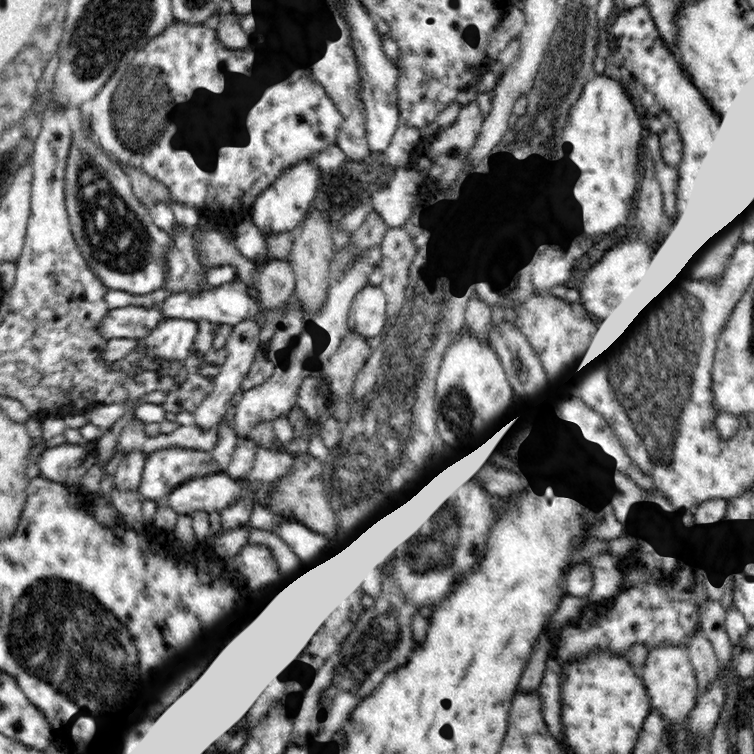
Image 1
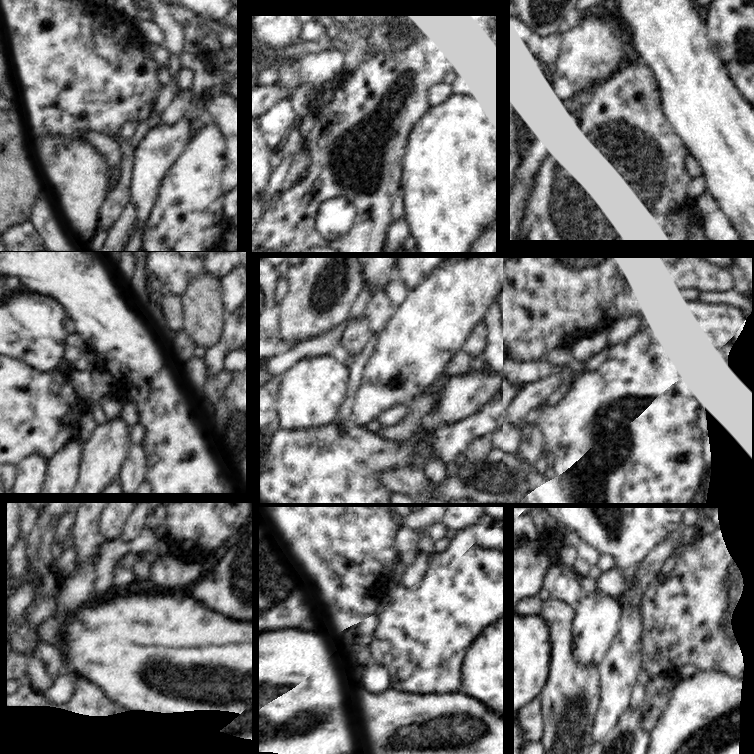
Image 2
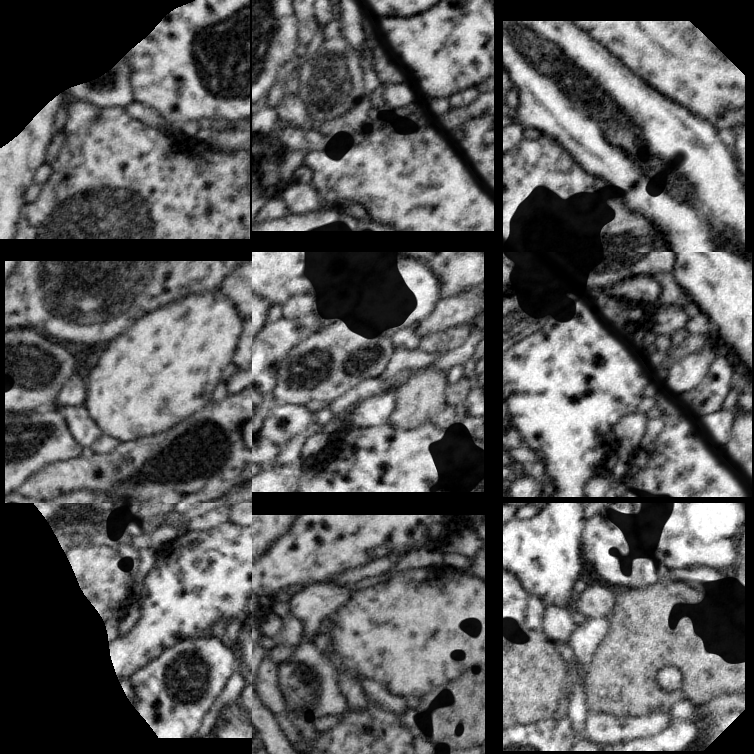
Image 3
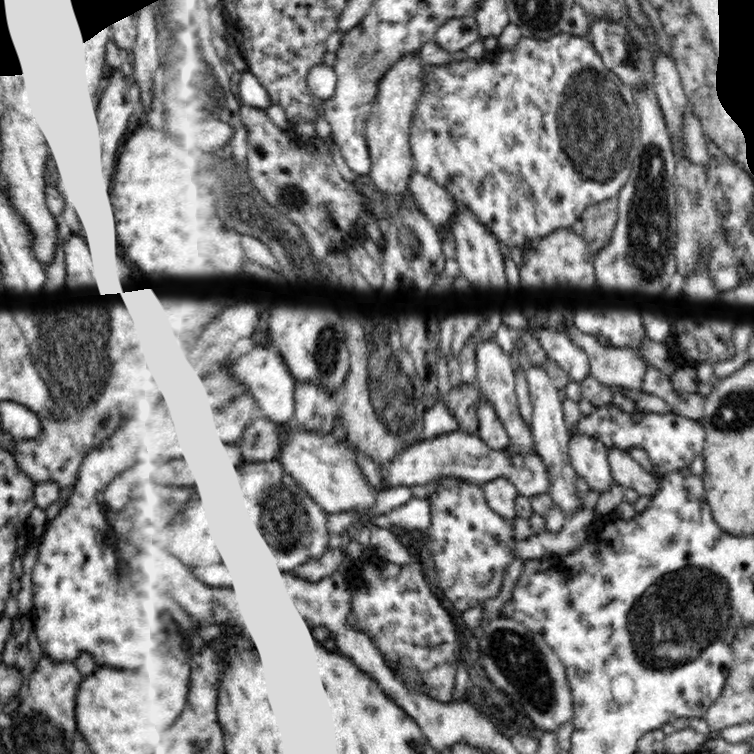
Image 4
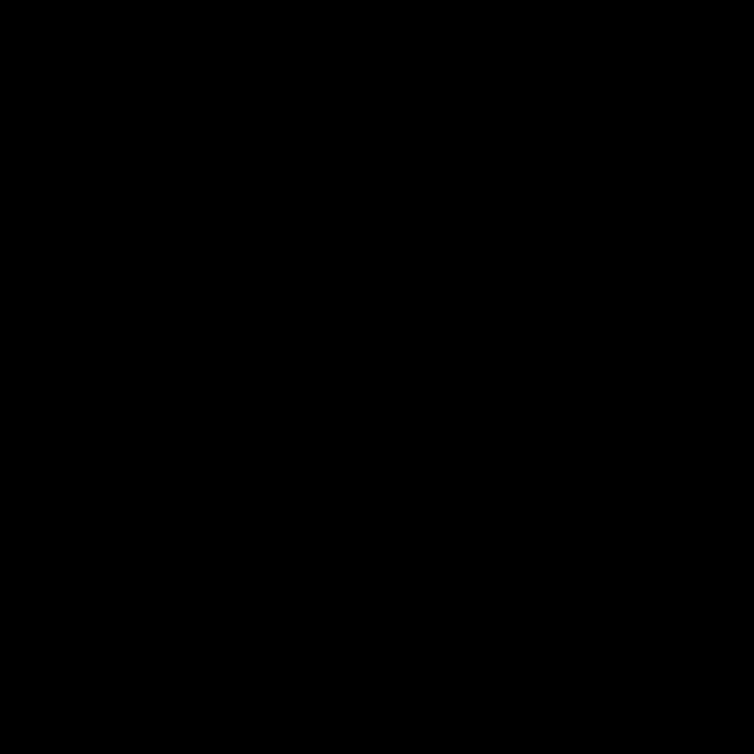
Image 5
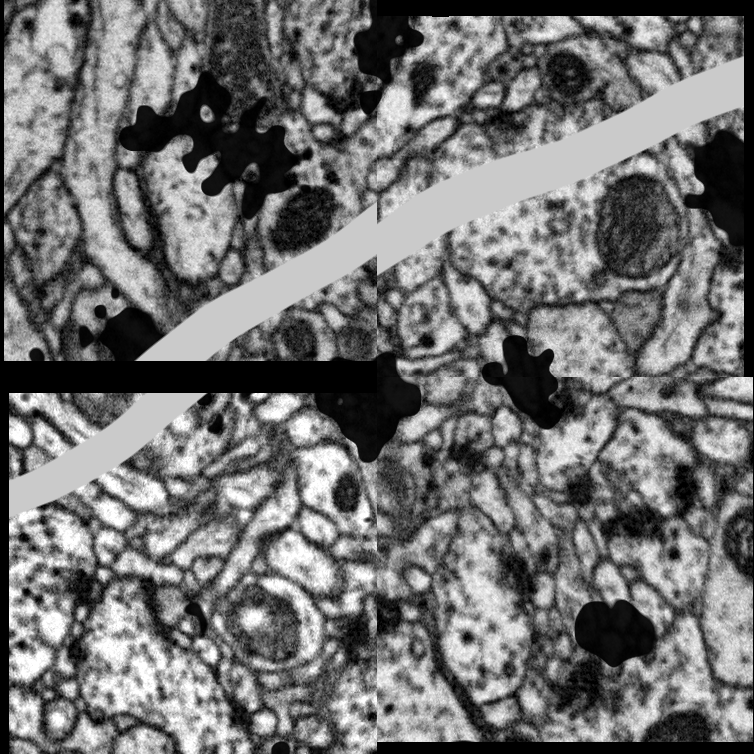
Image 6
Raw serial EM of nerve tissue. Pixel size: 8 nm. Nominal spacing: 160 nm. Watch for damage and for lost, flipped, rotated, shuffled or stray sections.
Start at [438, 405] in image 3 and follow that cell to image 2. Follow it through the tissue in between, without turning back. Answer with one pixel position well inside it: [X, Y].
[203, 318]

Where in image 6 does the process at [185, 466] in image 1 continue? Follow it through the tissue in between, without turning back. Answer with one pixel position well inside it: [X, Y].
[616, 591]

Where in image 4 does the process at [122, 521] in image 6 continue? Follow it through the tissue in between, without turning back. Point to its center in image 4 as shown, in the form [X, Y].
[13, 417]

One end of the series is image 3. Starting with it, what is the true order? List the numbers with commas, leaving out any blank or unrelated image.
3, 2, 6, 4, 1

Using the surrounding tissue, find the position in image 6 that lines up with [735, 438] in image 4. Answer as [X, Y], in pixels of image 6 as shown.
[743, 568]

